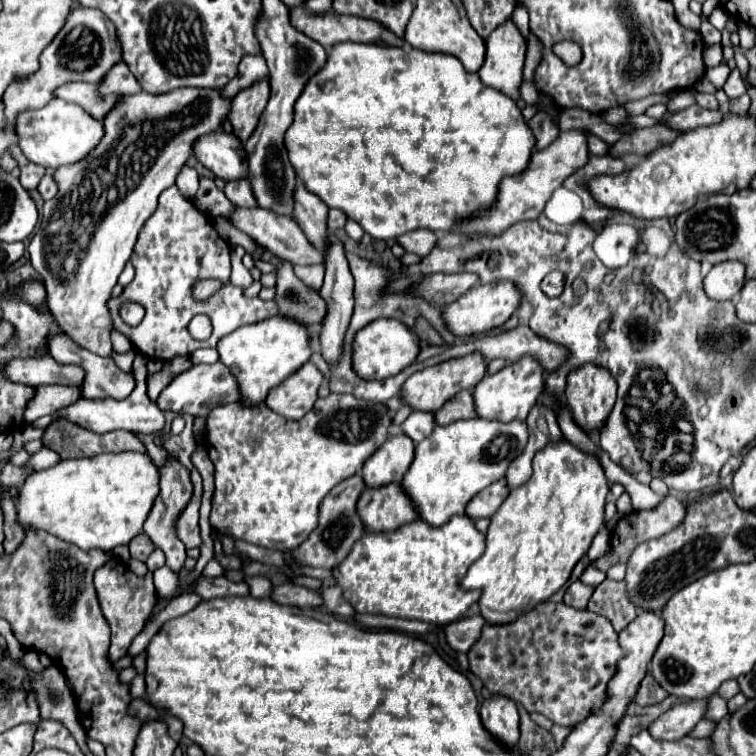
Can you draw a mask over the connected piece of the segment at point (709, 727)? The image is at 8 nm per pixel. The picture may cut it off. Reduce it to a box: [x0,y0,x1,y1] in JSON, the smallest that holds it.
[690,719,716,737]

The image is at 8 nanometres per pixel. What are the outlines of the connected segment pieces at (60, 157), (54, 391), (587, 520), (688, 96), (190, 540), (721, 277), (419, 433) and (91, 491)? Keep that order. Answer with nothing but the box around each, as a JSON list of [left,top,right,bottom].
[[16,99,104,169],[24,385,80,423],[460,437,608,623],[668,91,694,113],[178,469,202,547],[704,261,744,301],[400,411,434,443],[18,451,158,551]]

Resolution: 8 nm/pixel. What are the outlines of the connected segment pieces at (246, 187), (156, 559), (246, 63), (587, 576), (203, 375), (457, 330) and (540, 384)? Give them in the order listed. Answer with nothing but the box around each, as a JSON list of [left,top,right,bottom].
[[224,179,258,207],[145,548,165,571],[222,55,268,97],[580,565,606,587],[156,363,240,417],[442,283,520,339],[472,357,544,421]]

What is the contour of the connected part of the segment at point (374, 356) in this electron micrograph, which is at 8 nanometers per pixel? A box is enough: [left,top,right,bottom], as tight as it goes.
[352,319,418,381]

